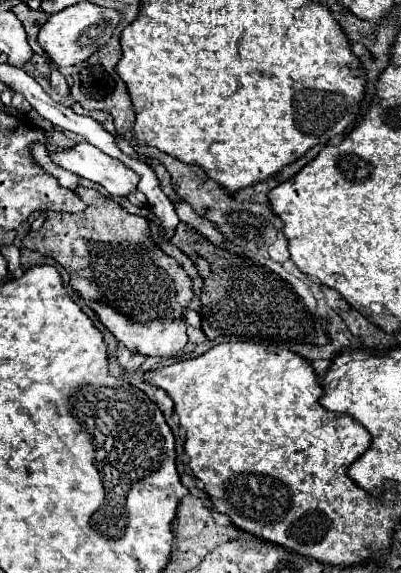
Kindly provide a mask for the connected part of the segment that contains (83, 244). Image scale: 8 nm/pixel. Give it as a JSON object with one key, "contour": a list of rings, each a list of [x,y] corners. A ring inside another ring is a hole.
{"contour":[[[76,187],[74,193],[82,201],[88,203],[88,209],[84,213],[70,215],[70,213],[48,211],[46,221],[40,227],[40,231],[30,231],[22,243],[32,251],[42,253],[44,257],[56,259],[72,275],[70,287],[74,291],[78,291],[80,297],[86,301],[104,301],[104,303],[120,309],[120,313],[128,315],[132,321],[138,321],[138,323],[152,321],[156,317],[182,319],[184,309],[188,307],[188,303],[194,297],[192,287],[190,287],[190,277],[184,273],[184,269],[178,265],[176,259],[168,257],[154,243],[150,243],[148,219],[124,211],[116,201],[112,201],[110,197],[104,197],[96,189]]]}

